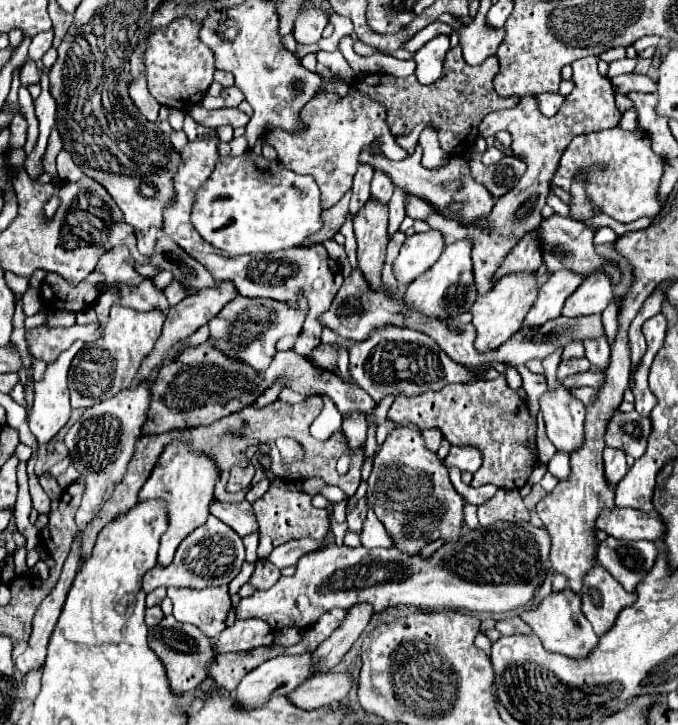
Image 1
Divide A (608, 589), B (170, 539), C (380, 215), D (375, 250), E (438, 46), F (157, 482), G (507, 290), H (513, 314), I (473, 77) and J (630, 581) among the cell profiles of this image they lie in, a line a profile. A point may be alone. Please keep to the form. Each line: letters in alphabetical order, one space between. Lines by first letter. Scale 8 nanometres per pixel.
A
B F
C D
E
G H
I
J

